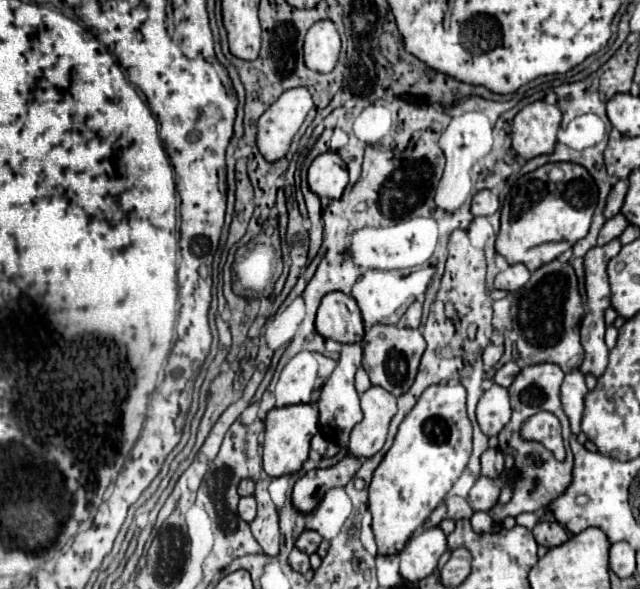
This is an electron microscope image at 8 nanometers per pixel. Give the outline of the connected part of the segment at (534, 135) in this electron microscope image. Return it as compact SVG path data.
M543 100L526 105L514 117L512 149L526 161L552 153L560 121L562 113L556 105L548 105Z

